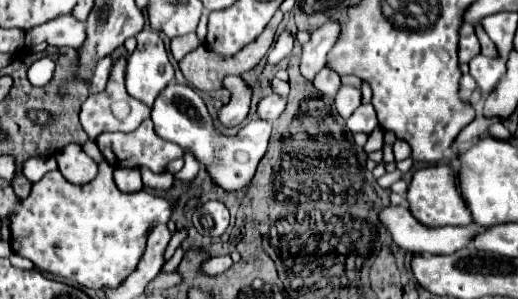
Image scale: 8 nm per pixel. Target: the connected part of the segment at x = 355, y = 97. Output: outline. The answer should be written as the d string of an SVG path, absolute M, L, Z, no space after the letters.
M341 86L335 96L335 108L341 118L349 118L361 104L361 92L353 86Z

